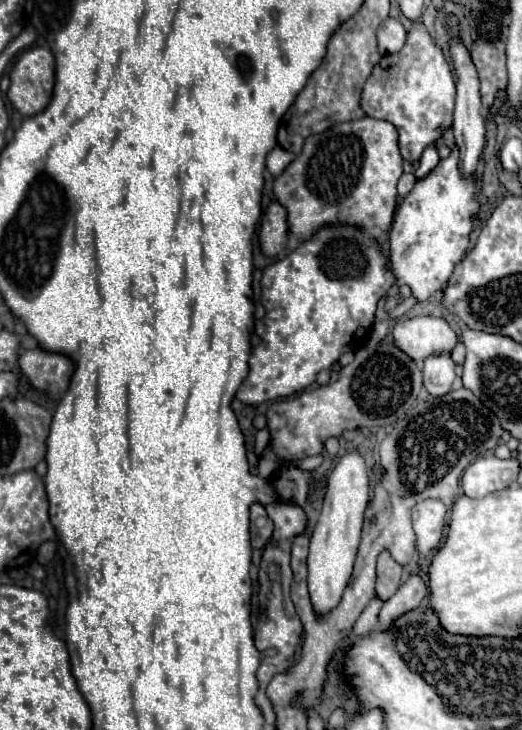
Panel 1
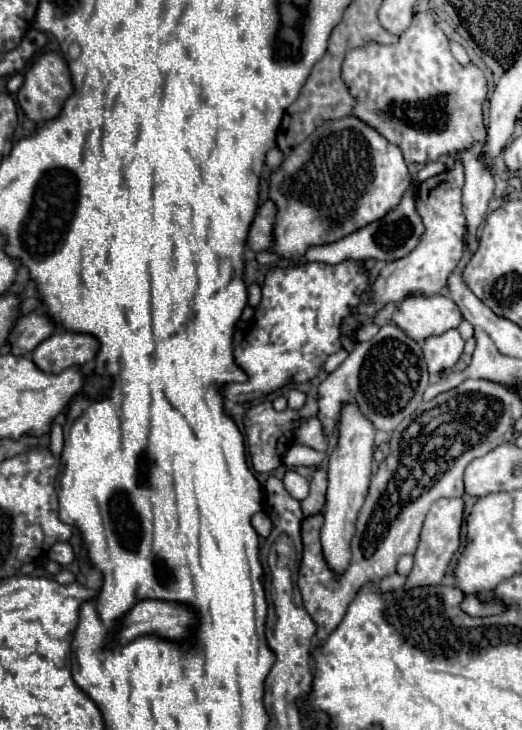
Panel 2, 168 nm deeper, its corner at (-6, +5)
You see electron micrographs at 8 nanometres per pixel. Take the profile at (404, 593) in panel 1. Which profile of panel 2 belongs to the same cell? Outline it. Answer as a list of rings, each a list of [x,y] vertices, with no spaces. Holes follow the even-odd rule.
[[[438,499],[424,521],[424,529],[420,535],[420,545],[414,555],[414,567],[408,575],[406,589],[420,587],[420,585],[438,585],[444,579],[444,573],[448,565],[452,563],[452,557],[460,549],[460,531],[464,521],[464,499]]]

